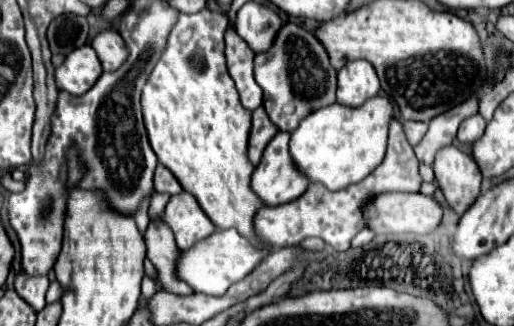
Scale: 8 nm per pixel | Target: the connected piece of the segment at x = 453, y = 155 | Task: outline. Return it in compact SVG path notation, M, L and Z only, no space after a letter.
M453 145L443 147L435 155L433 169L449 207L461 217L481 193L481 171L467 153Z

